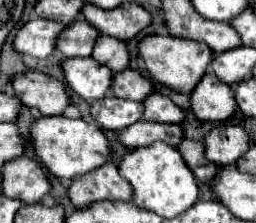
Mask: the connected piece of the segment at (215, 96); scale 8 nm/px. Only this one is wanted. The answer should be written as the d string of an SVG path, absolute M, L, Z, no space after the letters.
M207 73L191 93L191 107L201 121L227 121L237 113L237 103L229 85Z

